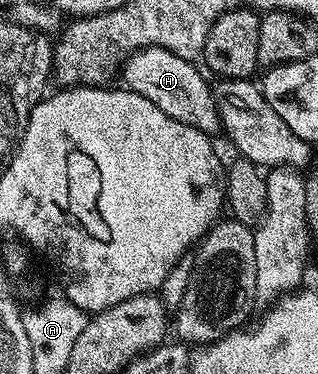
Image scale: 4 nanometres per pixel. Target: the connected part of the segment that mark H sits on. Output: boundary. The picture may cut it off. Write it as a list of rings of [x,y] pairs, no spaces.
[[[151,46],[129,56],[122,67],[123,85],[138,96],[146,96],[154,108],[162,108],[166,116],[182,124],[190,124],[209,136],[222,130],[220,107],[216,104],[213,87],[200,75],[201,67],[195,61],[178,56],[166,48]]]

